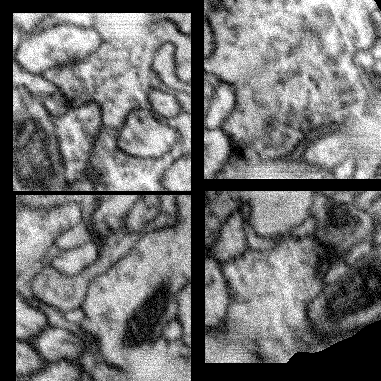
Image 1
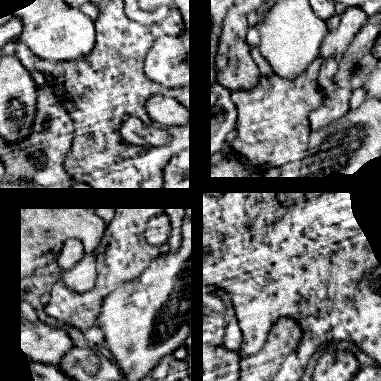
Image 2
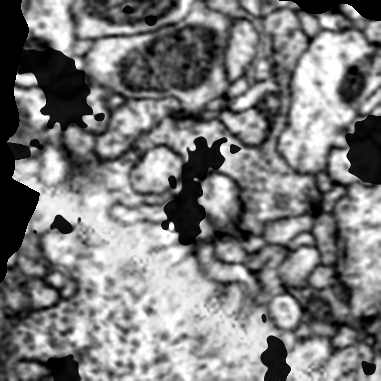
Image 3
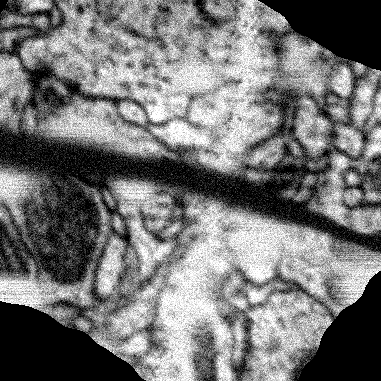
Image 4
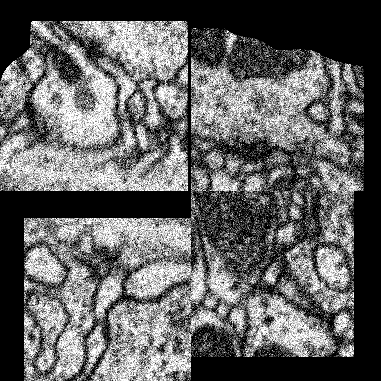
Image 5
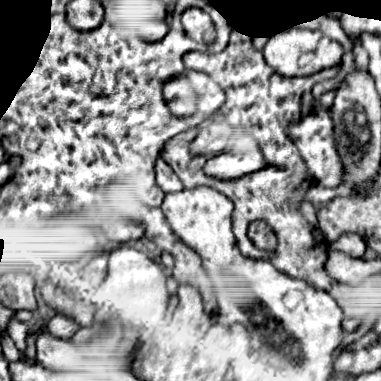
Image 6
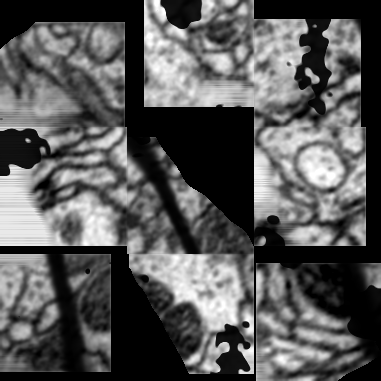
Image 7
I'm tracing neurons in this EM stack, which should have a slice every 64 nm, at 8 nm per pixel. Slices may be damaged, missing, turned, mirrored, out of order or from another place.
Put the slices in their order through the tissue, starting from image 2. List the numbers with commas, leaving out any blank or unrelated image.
2, 6, 1, 3, 4, 5, 7

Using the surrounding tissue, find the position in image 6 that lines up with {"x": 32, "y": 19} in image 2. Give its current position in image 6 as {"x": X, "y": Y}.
{"x": 325, "y": 27}

